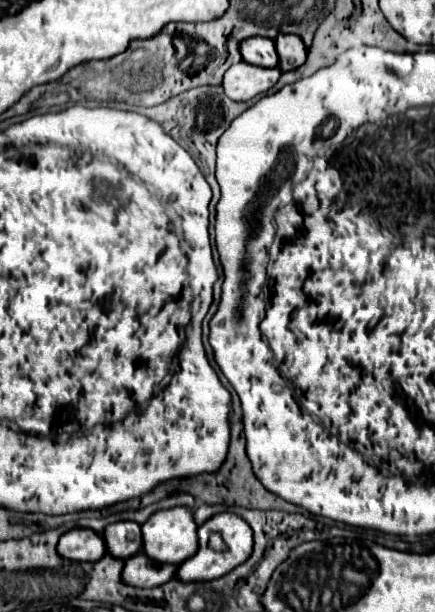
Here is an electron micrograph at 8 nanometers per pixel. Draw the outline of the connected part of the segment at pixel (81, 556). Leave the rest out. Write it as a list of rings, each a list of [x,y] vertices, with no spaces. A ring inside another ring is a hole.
[[[72,528],[60,536],[58,552],[76,562],[96,562],[106,554],[106,544],[104,538],[90,528]]]

